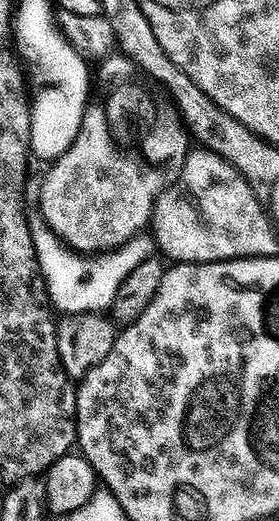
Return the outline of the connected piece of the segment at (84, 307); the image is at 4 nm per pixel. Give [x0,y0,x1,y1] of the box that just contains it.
[29,216,156,315]

